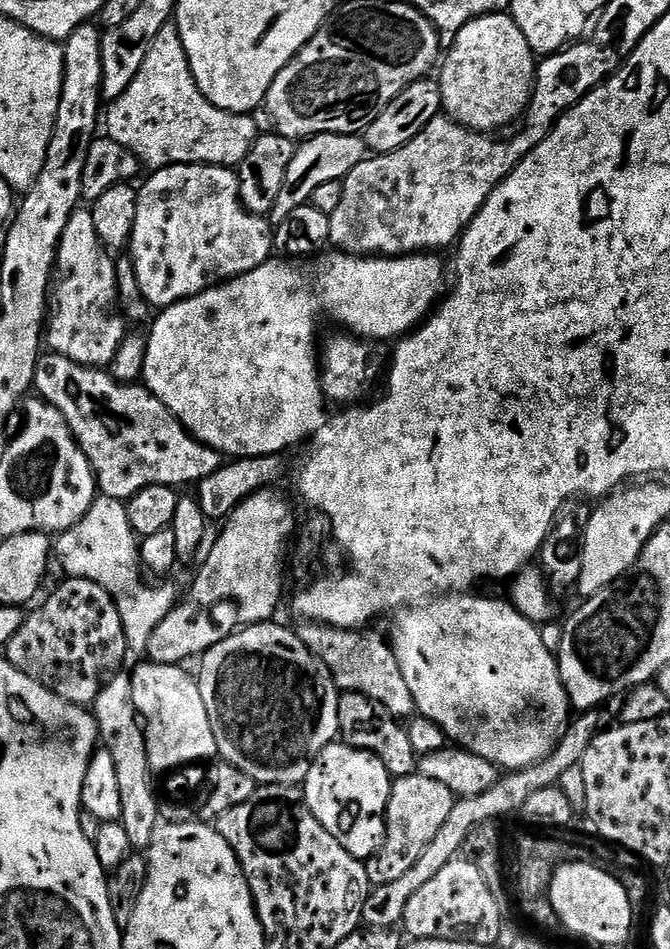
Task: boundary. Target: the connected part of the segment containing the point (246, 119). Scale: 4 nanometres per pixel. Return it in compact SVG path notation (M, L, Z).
M172 22L158 30L158 38L154 38L154 43L150 45L146 62L142 62L142 70L138 70L134 82L126 86L124 93L107 105L106 120L107 116L107 139L133 152L148 170L165 168L171 164L213 164L219 168L235 169L244 161L246 154L250 154L258 135L251 115L222 110L211 104L202 90L198 90L186 58L186 46L182 46L182 38Z

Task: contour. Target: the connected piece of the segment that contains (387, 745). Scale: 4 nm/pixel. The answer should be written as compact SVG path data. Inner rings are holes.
M345 691L338 706L340 738L343 743L352 748L364 749L374 753L392 777L411 775L418 766L418 755L410 742L407 729L400 723L393 713L381 704L358 692Z

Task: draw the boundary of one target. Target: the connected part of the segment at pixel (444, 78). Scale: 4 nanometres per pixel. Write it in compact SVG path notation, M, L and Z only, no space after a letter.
M492 12L488 16L474 18L466 22L462 30L458 30L454 42L447 49L442 60L438 83L443 111L456 123L474 132L499 133L501 131L499 128L512 123L515 125L523 117L528 103L532 100L532 86L536 82L537 67L538 57L532 51L530 42L526 42L526 34L522 34L522 30L511 15L504 12Z

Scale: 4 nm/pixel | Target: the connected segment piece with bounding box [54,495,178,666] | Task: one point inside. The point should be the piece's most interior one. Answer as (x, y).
(102, 547)

